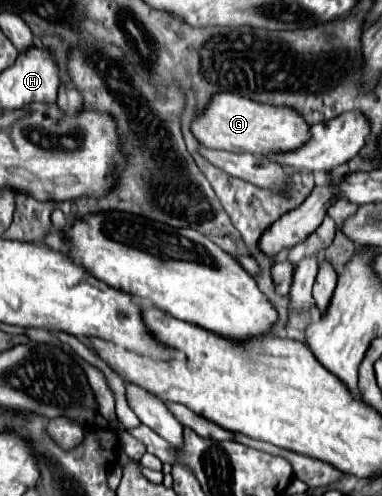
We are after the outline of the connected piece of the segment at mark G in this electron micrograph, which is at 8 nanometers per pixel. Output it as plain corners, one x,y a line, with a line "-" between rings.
219,92
211,98
211,104
203,114
195,118
191,124
195,138
211,150
225,152
251,152
263,156
275,156
283,152
293,152
301,148
309,138
309,124
303,116
289,106
271,106
261,104
251,98
239,96
235,92

